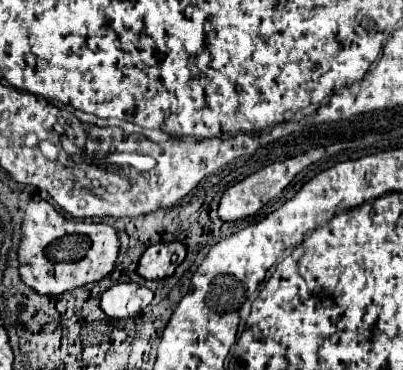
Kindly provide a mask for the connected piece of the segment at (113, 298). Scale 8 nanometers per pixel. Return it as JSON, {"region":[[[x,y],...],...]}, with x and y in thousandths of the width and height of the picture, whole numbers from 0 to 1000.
{"region":[[[293,765],[253,792],[248,830],[278,862],[333,857],[342,841],[372,824],[382,792],[337,765]]]}

